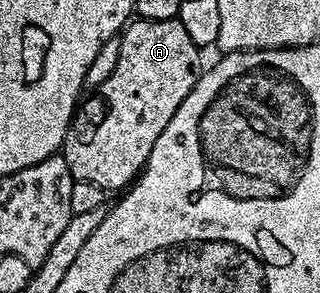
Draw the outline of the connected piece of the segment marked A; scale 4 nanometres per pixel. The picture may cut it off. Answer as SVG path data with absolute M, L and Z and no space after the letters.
M135 19L122 30L120 36L120 57L112 73L98 88L78 102L71 125L63 137L61 155L69 163L69 171L76 181L97 183L97 187L108 191L123 191L138 178L153 151L153 143L165 131L169 119L181 107L185 95L193 91L204 71L205 62L200 46L189 39L185 27L176 19L173 21L144 21Z

